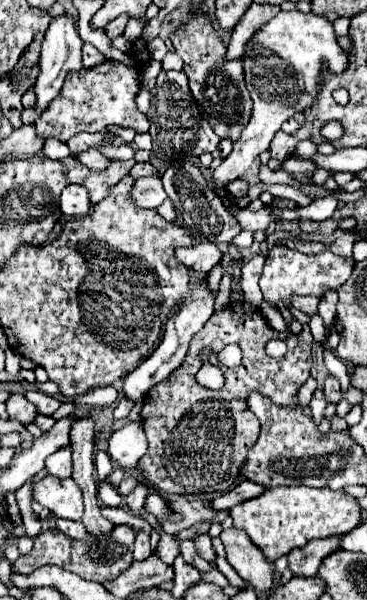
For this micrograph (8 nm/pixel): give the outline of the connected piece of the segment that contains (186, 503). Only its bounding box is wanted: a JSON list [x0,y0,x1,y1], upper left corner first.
[162,495,230,533]

